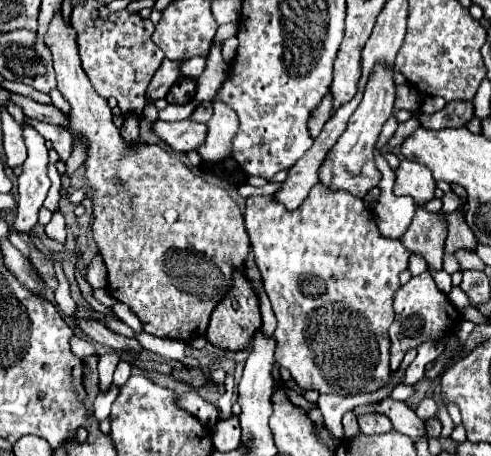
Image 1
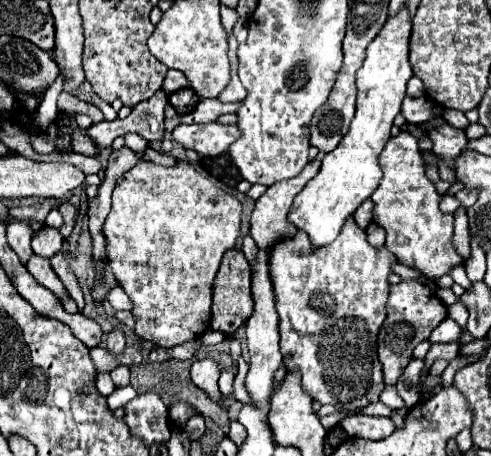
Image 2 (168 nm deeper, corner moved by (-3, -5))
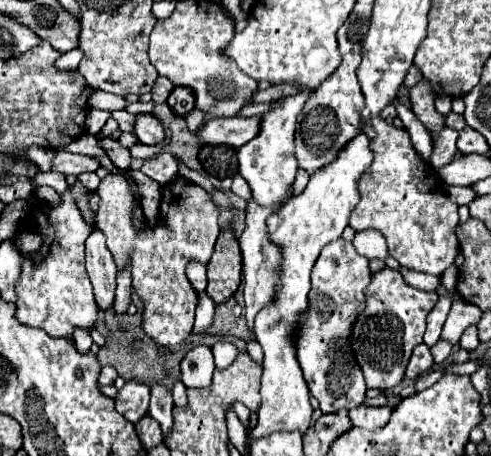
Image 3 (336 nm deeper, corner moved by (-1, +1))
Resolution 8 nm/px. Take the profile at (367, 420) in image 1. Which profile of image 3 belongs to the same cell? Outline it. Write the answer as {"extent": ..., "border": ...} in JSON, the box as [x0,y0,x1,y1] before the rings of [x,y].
{"extent":[350,404,390,430],"border":[[[360,404],[354,410],[350,410],[350,420],[354,426],[358,428],[368,428],[368,430],[376,430],[388,424],[390,420],[390,408],[388,406],[366,406]]]}

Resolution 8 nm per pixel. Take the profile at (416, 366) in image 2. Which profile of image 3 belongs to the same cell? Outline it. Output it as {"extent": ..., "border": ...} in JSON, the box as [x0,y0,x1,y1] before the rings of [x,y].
{"extent":[406,344,434,380],"border":[[[426,344],[416,346],[412,352],[412,358],[408,362],[408,368],[406,368],[406,380],[416,380],[424,372],[428,372],[432,368],[432,364],[434,364],[434,360],[432,360],[430,348]]]}

